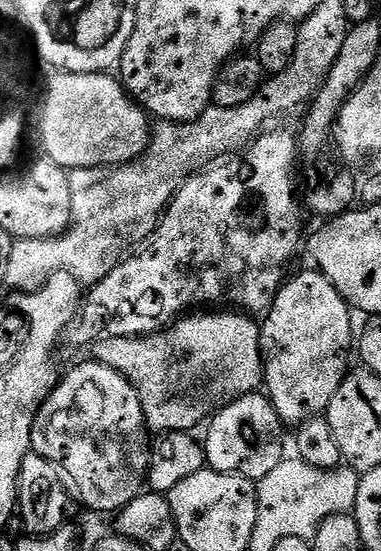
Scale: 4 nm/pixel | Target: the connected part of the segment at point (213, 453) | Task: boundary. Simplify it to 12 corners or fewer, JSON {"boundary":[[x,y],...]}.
{"boundary":[[251,394],[205,425],[216,472],[263,480],[282,463],[282,419]]}

